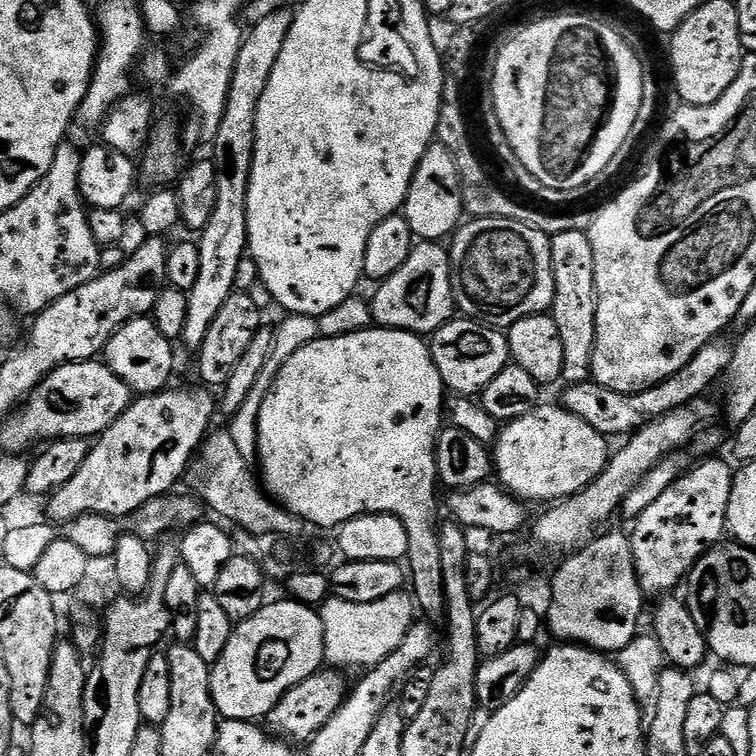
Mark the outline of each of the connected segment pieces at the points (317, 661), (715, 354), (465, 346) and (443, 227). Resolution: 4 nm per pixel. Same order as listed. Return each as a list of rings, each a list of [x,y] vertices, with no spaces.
[[[283,598],[277,604],[265,603],[248,620],[241,620],[233,627],[230,642],[226,642],[226,650],[222,650],[220,659],[211,665],[212,700],[216,704],[217,713],[224,720],[259,721],[267,717],[268,712],[298,682],[310,678],[321,671],[324,659],[324,631],[320,622],[320,613],[315,607],[299,604],[291,598]]]
[[[717,338],[706,345],[701,352],[694,354],[694,358],[690,358],[690,362],[686,362],[686,366],[678,370],[678,374],[658,382],[653,388],[648,388],[644,392],[635,392],[633,396],[618,394],[614,390],[606,390],[602,385],[591,382],[569,384],[563,389],[565,392],[562,406],[570,414],[582,418],[582,422],[594,426],[594,430],[598,430],[605,438],[620,435],[623,437],[625,434],[635,432],[649,420],[656,420],[659,416],[665,416],[670,410],[678,410],[692,400],[701,399],[707,393],[704,391],[719,376],[721,379],[727,373],[728,366],[732,363],[733,351],[731,343],[727,344],[724,338]]]
[[[453,318],[441,326],[437,332],[431,333],[430,347],[432,361],[434,366],[438,366],[438,374],[442,378],[445,389],[456,396],[479,397],[484,388],[490,386],[490,382],[494,382],[494,378],[498,378],[498,374],[502,374],[502,370],[510,362],[507,335],[487,324],[467,318]]]
[[[433,143],[418,162],[402,209],[404,221],[410,226],[413,237],[424,242],[440,242],[455,233],[462,223],[460,189],[460,175],[454,158],[443,144]]]

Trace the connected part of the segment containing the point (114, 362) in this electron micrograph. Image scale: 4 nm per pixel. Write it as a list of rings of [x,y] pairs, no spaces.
[[[138,316],[135,320],[127,320],[108,340],[104,347],[103,359],[108,369],[134,394],[151,396],[154,392],[165,391],[169,387],[168,379],[172,376],[172,367],[176,364],[176,356],[172,353],[173,341],[167,340],[158,330],[158,326],[148,316]]]

